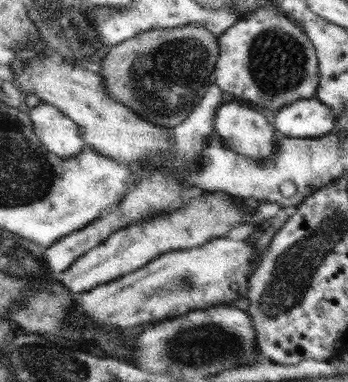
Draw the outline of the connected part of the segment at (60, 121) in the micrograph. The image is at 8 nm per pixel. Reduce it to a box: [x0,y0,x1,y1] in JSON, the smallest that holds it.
[28,103,84,158]

